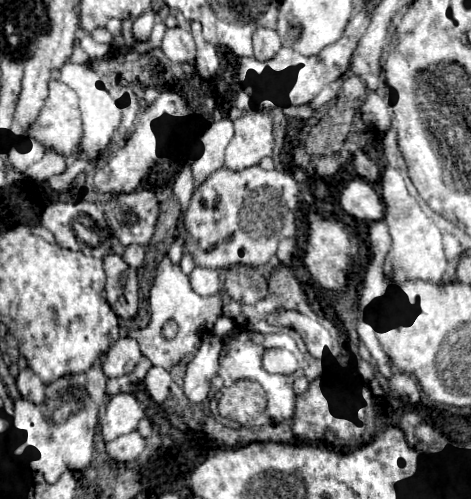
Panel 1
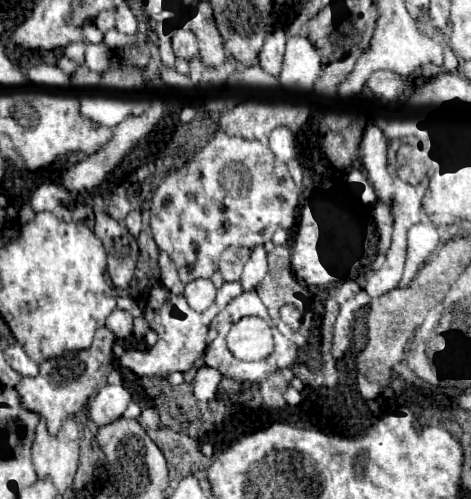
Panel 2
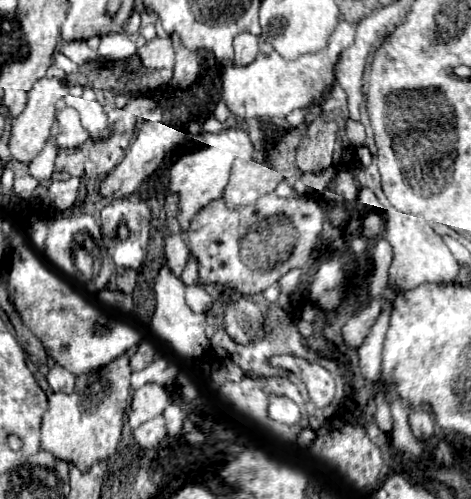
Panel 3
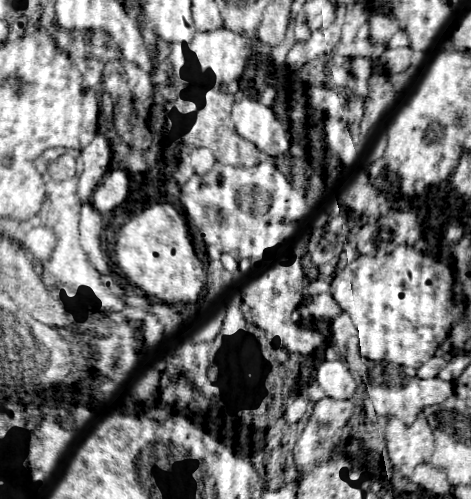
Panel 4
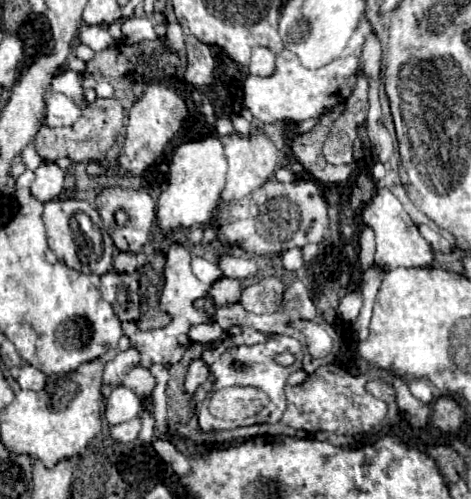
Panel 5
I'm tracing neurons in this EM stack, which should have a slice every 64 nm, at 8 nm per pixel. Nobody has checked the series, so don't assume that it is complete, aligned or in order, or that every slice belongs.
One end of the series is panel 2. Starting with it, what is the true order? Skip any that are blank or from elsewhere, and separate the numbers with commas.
2, 4, 1, 3, 5

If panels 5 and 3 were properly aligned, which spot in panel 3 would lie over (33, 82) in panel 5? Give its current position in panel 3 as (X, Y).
(44, 99)

